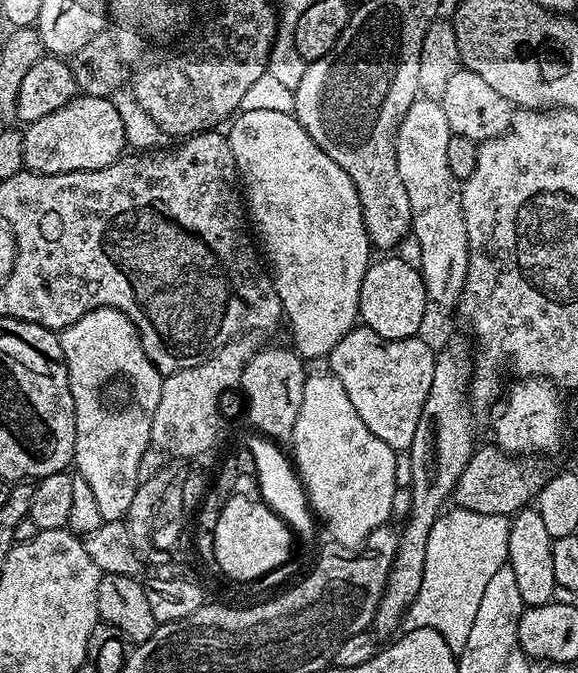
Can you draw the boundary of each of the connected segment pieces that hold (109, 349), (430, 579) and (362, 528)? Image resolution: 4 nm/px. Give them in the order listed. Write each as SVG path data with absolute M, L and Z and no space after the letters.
M113 308L90 310L90 314L78 318L78 322L66 326L59 333L59 337L62 354L64 355L64 365L68 367L70 390L72 391L74 410L76 411L76 441L74 442L75 471L82 478L86 478L87 484L90 485L90 491L92 491L94 498L98 502L98 511L102 513L104 521L124 520L130 510L130 502L134 502L134 494L141 485L140 479L138 478L138 462L142 459L142 454L146 454L146 450L152 443L154 410L158 410L158 398L162 398L162 374L153 366L150 362L150 358L146 358L146 350L142 350L142 342L140 341L138 330L134 326L134 322L130 322L130 318L126 314L122 314Z
M455 506L440 515L430 530L430 542L426 542L424 581L404 614L403 627L438 630L446 638L446 646L459 654L466 646L490 577L508 563L509 523L507 516L478 514Z
M309 375L305 379L302 406L294 422L291 444L290 452L294 457L294 467L307 492L315 519L322 525L323 531L325 528L332 535L329 537L335 543L357 544L366 539L376 528L385 527L389 523L388 515L391 514L392 503L396 500L397 453L393 452L390 446L386 446L382 438L366 430L366 422L358 418L358 410L354 410L346 390L342 390L342 382L338 382L336 376Z

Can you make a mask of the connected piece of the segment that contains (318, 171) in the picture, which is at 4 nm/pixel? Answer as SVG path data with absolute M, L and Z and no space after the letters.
M250 110L249 112L240 112L231 121L231 124L232 129L227 129L226 135L230 142L230 150L234 150L234 162L236 163L238 180L242 185L242 195L246 201L246 215L251 227L254 229L255 239L258 241L259 247L270 265L270 275L276 282L278 298L284 306L284 316L287 317L287 320L290 318L288 324L292 327L291 345L294 347L296 355L305 361L311 362L311 360L318 359L320 355L321 359L325 354L332 352L334 346L338 346L338 342L342 342L342 338L350 328L357 327L360 314L358 298L364 289L362 278L366 274L367 264L374 256L372 242L366 238L364 211L358 200L358 190L354 186L354 182L348 181L346 170L342 170L338 166L338 162L334 162L330 158L330 154L317 149L314 138L310 138L306 134L306 130L297 122L293 113L279 112L278 110Z

